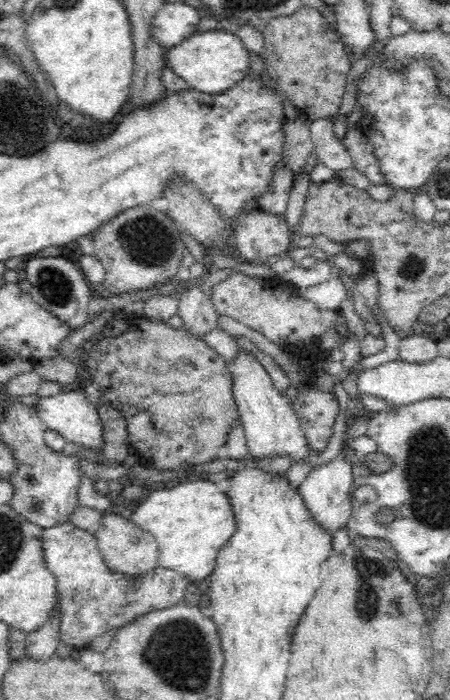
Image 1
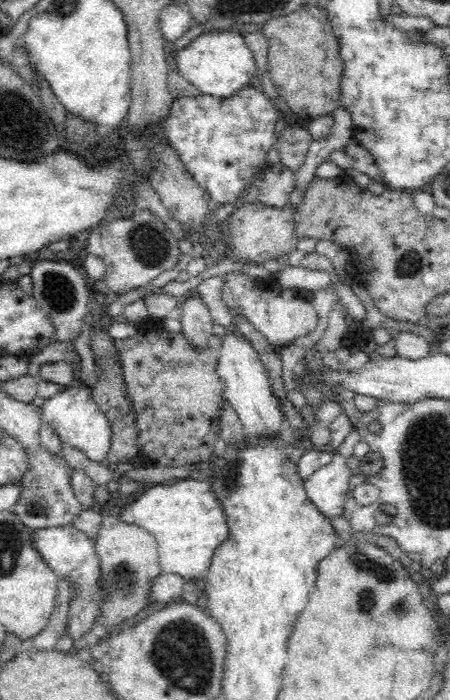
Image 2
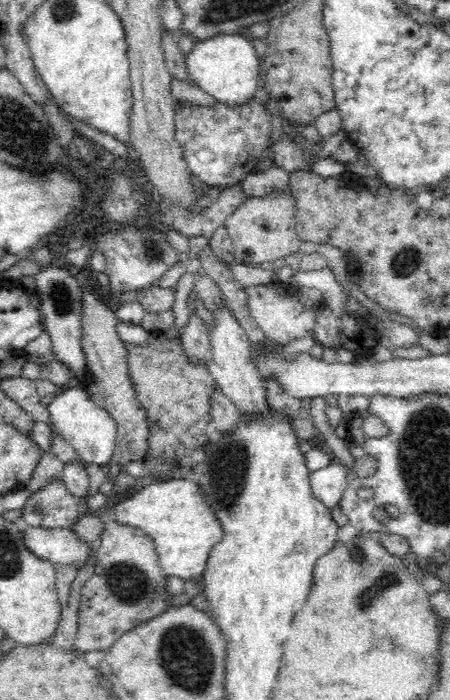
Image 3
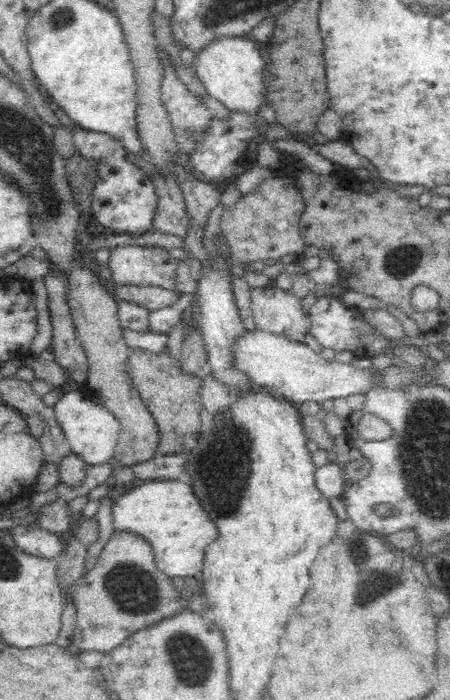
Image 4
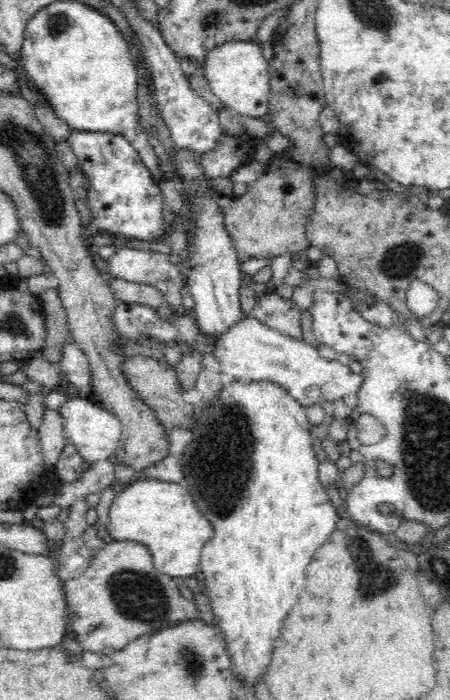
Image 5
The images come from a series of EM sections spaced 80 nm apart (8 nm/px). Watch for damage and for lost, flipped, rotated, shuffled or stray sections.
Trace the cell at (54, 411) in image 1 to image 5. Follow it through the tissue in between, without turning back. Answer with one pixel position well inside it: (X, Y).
(95, 433)

